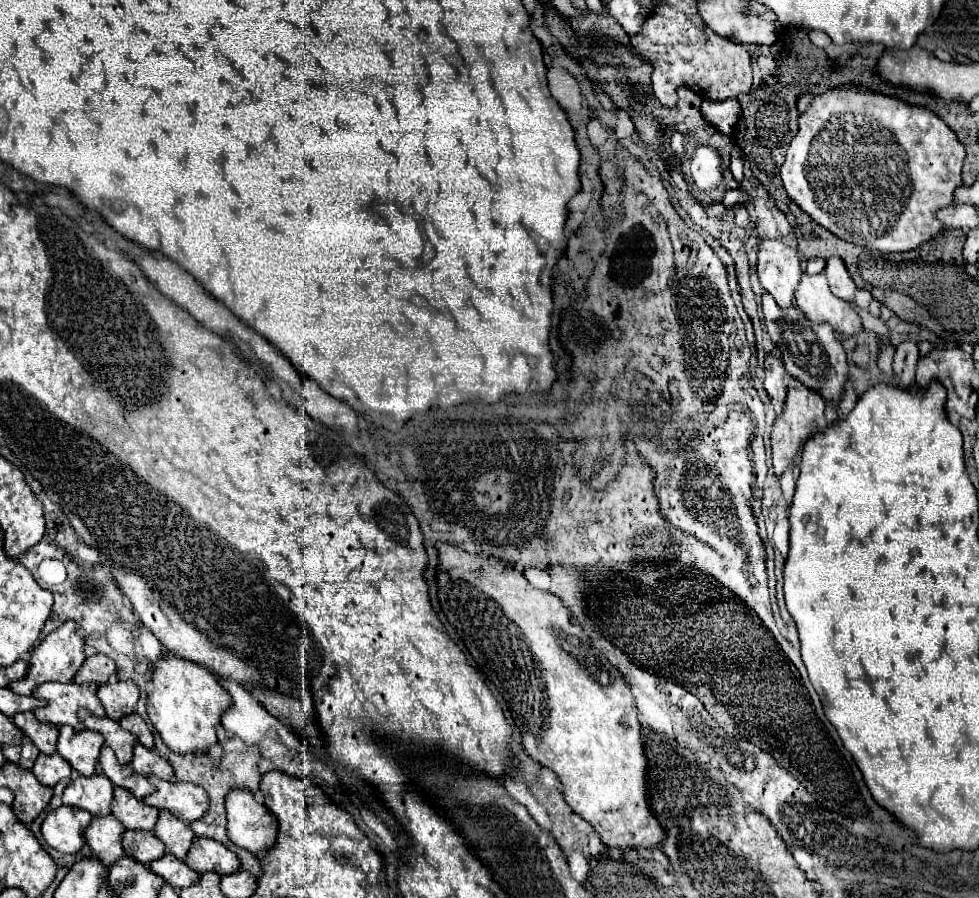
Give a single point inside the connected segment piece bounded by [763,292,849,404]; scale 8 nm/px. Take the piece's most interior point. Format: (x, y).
(812, 352)

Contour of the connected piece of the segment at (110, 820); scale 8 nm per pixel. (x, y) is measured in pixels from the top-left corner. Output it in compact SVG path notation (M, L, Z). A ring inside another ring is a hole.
M115 816L93 818L91 824L87 826L85 840L103 866L109 868L123 856L123 846L121 846L123 832L125 828L119 826L119 820Z

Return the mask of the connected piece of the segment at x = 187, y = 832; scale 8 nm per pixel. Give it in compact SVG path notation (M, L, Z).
M161 810L153 832L165 844L169 854L173 854L181 862L185 860L185 856L187 856L187 852L191 848L191 842L195 838L195 834L189 828L189 824L181 822L179 818L175 818L169 810Z

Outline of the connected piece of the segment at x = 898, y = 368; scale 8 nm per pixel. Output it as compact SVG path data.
M905 340L897 346L895 360L893 360L893 372L899 378L899 384L903 388L909 388L915 384L915 366L919 360L919 346L913 340Z

